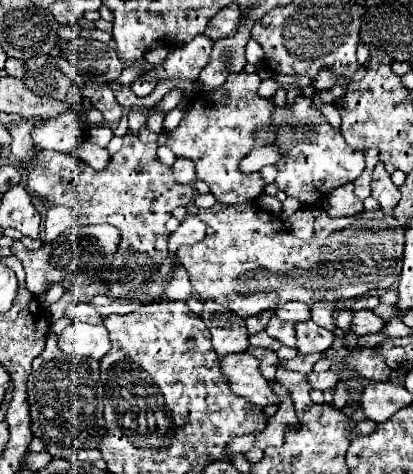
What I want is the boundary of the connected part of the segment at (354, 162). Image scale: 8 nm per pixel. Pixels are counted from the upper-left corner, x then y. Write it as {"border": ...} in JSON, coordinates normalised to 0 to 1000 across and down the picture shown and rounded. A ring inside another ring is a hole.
{"border":[[[722,200],[707,222],[663,226],[659,255],[668,255],[668,276],[673,268],[683,272],[663,293],[663,306],[683,327],[668,344],[673,369],[663,386],[697,416],[717,416],[736,437],[785,428],[804,399],[857,386],[881,361],[881,314],[852,314],[828,281],[789,255],[775,230],[765,230],[751,205]]]}

